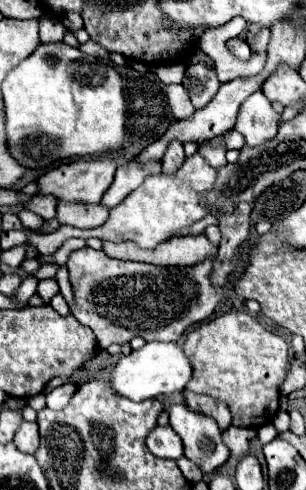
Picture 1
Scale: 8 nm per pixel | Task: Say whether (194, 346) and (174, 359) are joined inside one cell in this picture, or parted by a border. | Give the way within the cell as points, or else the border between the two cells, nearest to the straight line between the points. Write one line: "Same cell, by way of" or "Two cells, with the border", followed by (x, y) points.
Two cells, with the border (182, 346), (182, 348), (184, 349), (184, 354), (188, 357), (189, 363), (192, 367), (192, 377), (188, 384), (186, 384), (185, 391)

